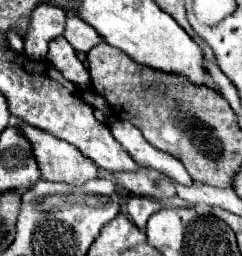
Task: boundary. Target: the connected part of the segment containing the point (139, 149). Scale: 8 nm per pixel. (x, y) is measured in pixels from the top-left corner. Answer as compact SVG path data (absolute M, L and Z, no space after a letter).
M112 121L110 131L112 131L114 139L124 147L124 151L128 151L128 155L140 167L154 169L154 171L174 179L180 185L190 185L192 183L192 177L188 175L184 165L180 161L176 161L172 155L152 147L130 121Z

